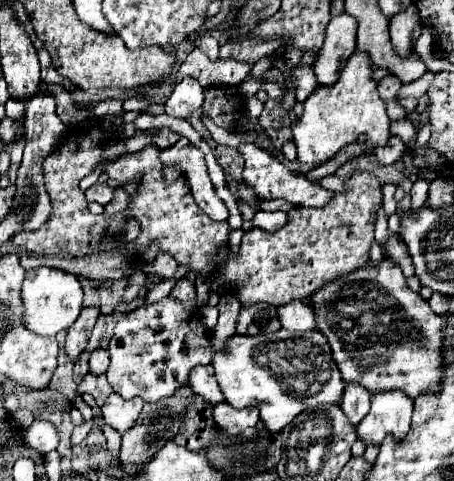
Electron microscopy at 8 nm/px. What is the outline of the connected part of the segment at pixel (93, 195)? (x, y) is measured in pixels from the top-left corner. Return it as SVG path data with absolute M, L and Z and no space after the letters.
M94 184L92 188L86 190L88 202L98 202L98 204L106 206L108 202L112 202L112 198L114 198L114 186L110 186L110 184Z

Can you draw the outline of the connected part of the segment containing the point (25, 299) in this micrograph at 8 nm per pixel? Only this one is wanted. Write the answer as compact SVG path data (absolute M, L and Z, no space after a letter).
M34 268L26 272L26 278L22 282L22 304L24 304L24 326L40 336L54 336L60 330L70 328L80 310L82 310L82 286L78 276L56 270L56 268Z

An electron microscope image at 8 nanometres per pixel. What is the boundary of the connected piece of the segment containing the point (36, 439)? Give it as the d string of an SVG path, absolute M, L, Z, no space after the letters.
M34 420L26 430L24 430L24 442L38 450L40 454L48 454L58 448L58 430L54 428L52 422L46 420Z

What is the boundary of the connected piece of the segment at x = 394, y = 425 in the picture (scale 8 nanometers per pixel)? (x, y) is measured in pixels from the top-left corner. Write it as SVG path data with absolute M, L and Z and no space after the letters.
M400 392L388 394L374 394L372 396L372 410L356 428L358 438L364 440L366 446L376 444L380 446L386 436L392 436L394 442L402 442L404 434L410 428L414 402Z

